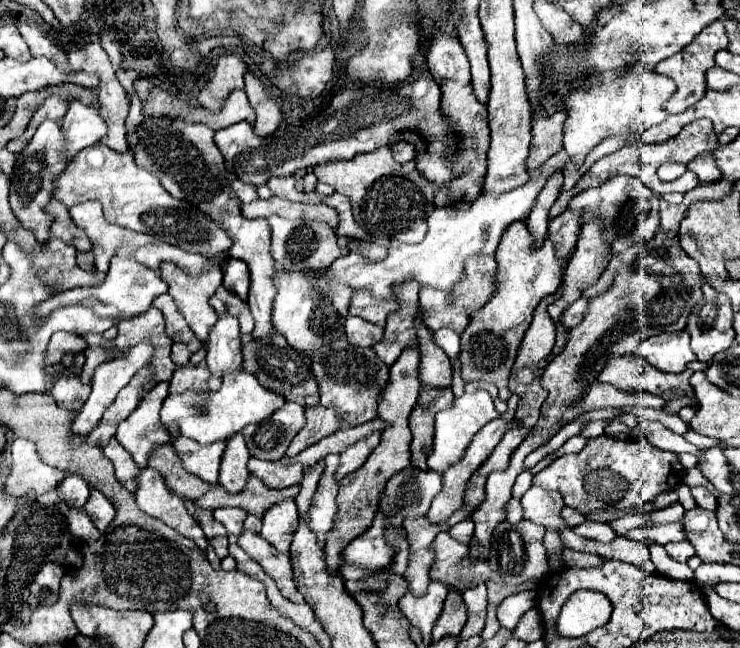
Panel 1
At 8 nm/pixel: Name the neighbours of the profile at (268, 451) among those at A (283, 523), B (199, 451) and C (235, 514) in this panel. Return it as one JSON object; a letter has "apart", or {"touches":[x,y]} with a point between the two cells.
{"A":"apart","B":"apart","C":"apart"}

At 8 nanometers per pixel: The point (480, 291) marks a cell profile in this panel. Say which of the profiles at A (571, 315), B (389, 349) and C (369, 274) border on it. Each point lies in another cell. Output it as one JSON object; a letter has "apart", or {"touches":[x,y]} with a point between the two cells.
{"A":"apart","B":{"touches":[418,299]},"C":{"touches":[462,273]}}

